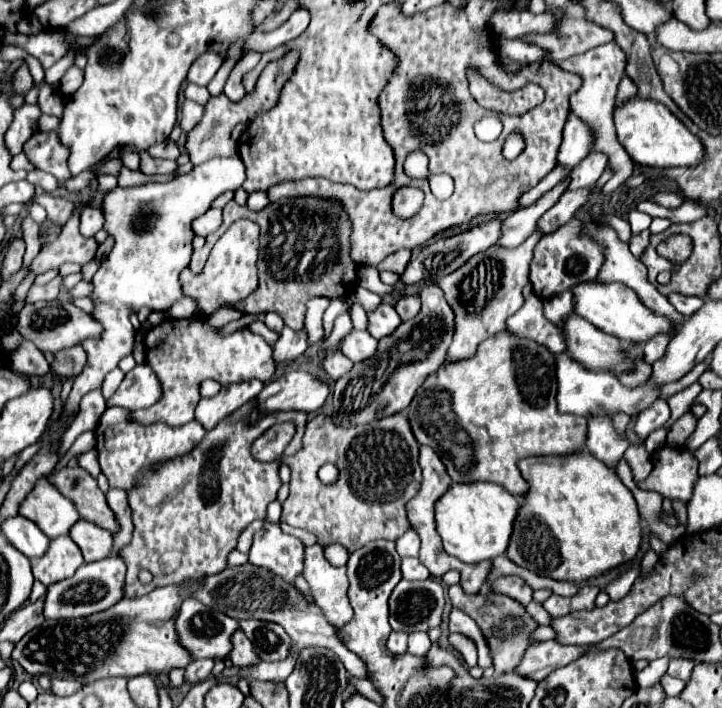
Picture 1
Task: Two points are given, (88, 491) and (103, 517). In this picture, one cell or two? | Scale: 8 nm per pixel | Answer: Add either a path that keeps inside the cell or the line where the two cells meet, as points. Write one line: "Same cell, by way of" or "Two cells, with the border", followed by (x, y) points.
Same cell, by way of (99, 505)

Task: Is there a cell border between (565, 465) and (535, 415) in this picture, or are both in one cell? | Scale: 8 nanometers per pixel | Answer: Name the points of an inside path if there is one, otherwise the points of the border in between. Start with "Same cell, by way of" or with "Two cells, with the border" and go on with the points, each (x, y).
Two cells, with the border (522, 499), (528, 493), (529, 484), (524, 480), (518, 466), (520, 460), (532, 456), (576, 454), (576, 452), (581, 452), (586, 448)

